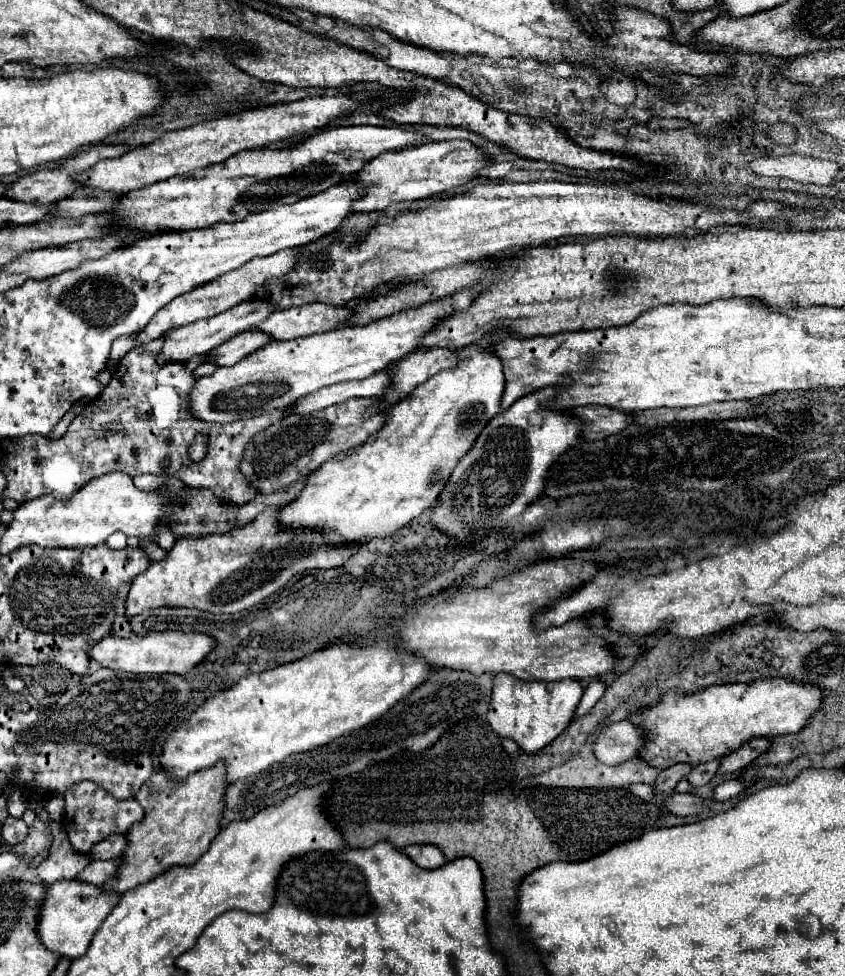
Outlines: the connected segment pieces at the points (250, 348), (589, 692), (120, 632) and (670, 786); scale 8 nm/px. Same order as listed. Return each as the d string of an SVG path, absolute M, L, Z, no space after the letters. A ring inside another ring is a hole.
M260 330L240 332L240 336L228 340L228 344L220 344L220 348L214 348L208 360L214 362L216 366L232 366L232 364L238 364L244 356L250 356L252 352L270 344L272 340L274 340L272 336Z
M590 680L588 686L586 686L586 692L584 692L584 696L582 696L582 700L580 700L578 708L576 708L576 716L588 714L588 712L592 710L592 706L602 698L606 686L608 686L608 684L602 682L602 680Z
M120 614L120 616L116 616L116 620L114 620L114 630L112 630L116 636L128 636L132 630L130 630L130 622L128 622L128 618L124 616L124 614Z
M674 764L674 766L666 768L666 770L662 770L660 776L654 782L654 792L656 794L672 792L676 788L676 784L692 772L692 768L694 768L692 764Z

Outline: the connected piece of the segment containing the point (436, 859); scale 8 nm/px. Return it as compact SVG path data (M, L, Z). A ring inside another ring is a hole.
M414 844L414 846L408 846L404 852L414 864L418 864L424 870L436 870L446 862L440 848L430 844Z

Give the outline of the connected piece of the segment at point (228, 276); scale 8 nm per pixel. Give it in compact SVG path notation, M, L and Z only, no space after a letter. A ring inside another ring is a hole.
M284 248L284 252L276 252L272 256L266 256L266 258L256 258L256 260L250 260L248 264L232 270L232 272L226 272L178 298L174 298L170 304L166 304L160 312L156 312L156 316L146 324L144 330L140 330L138 334L134 336L128 336L128 338L118 338L114 344L112 344L112 352L110 352L110 360L116 364L118 360L122 360L122 356L136 344L146 344L150 340L156 340L160 338L164 332L172 330L172 328L178 328L178 326L184 326L184 324L190 324L190 322L196 322L196 320L202 320L202 318L212 318L220 312L226 312L228 308L234 308L236 304L240 302L246 302L250 300L252 296L256 296L264 286L266 286L266 280L268 278L280 278L280 276L286 276L288 272L292 272L296 268L296 264L300 262L300 254L302 254L302 248Z

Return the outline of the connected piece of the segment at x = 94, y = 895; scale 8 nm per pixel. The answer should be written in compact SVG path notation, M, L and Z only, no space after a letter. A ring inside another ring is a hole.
M80 880L56 882L48 886L48 894L44 898L38 920L38 934L48 950L58 952L60 956L80 958L82 954L86 954L92 936L96 934L100 924L106 920L106 916L114 910L118 902L120 902L118 892L106 892L88 882L80 882Z

